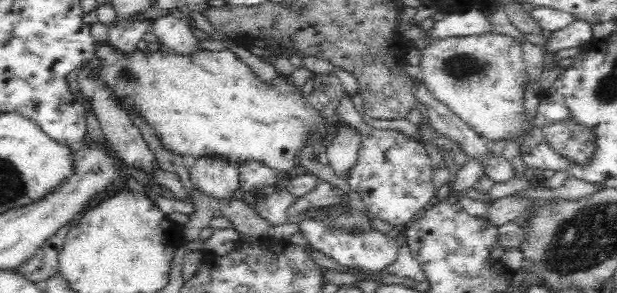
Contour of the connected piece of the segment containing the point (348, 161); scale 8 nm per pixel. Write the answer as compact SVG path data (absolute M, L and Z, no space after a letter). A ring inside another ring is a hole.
M345 124L337 130L333 139L327 146L326 156L328 164L333 168L333 172L347 180L351 168L357 162L359 148L361 148L361 136Z

